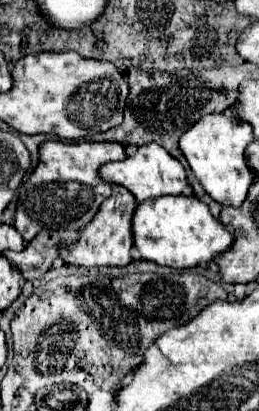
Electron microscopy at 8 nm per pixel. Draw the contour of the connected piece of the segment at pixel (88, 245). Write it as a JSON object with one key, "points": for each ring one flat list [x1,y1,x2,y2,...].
{"points":[[114,187,108,201,100,205,100,211,94,215,94,219,80,231,80,237,76,243,68,245,60,251,60,257,66,265,76,267,126,267,132,257,132,213,136,209,134,195,128,195,128,189]]}

